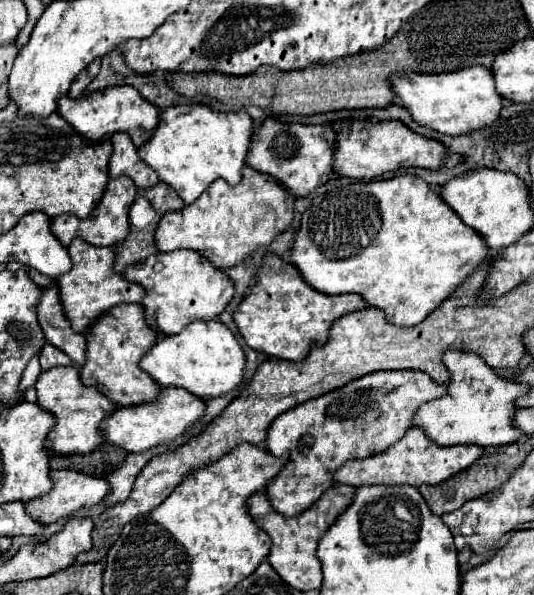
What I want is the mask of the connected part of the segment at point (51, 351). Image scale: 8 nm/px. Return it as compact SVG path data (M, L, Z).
M49 343L41 351L41 369L43 371L47 371L51 367L59 367L59 365L71 365L71 363L73 361L61 349L57 349L57 347L49 345Z

